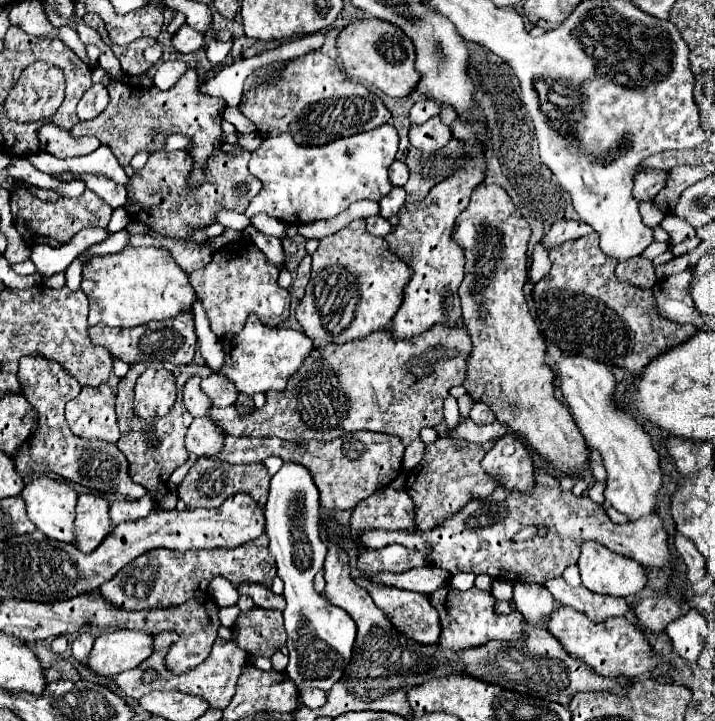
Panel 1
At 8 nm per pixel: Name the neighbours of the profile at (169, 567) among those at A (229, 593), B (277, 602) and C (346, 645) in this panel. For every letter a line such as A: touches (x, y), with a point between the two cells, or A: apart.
A: touches (225, 579)
B: touches (256, 584)
C: touches (270, 553)

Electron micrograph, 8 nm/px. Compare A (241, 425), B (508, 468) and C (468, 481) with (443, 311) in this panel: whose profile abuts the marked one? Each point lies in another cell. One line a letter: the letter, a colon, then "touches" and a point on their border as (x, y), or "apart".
A: touches (421, 332)
B: apart
C: apart

